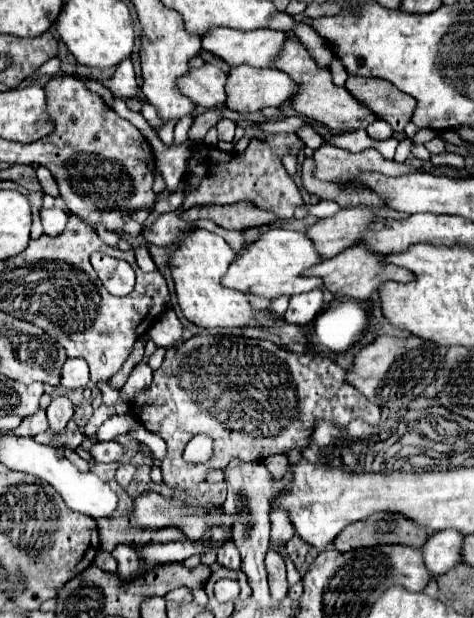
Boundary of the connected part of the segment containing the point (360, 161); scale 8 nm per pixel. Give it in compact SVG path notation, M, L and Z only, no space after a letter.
M330 143L322 145L314 153L316 169L314 175L322 181L338 181L338 179L352 179L354 175L362 171L372 171L372 173L382 173L388 177L404 175L406 171L422 171L414 169L410 165L400 165L396 161L386 161L376 149L366 149L360 153L352 153L340 147L334 147Z

